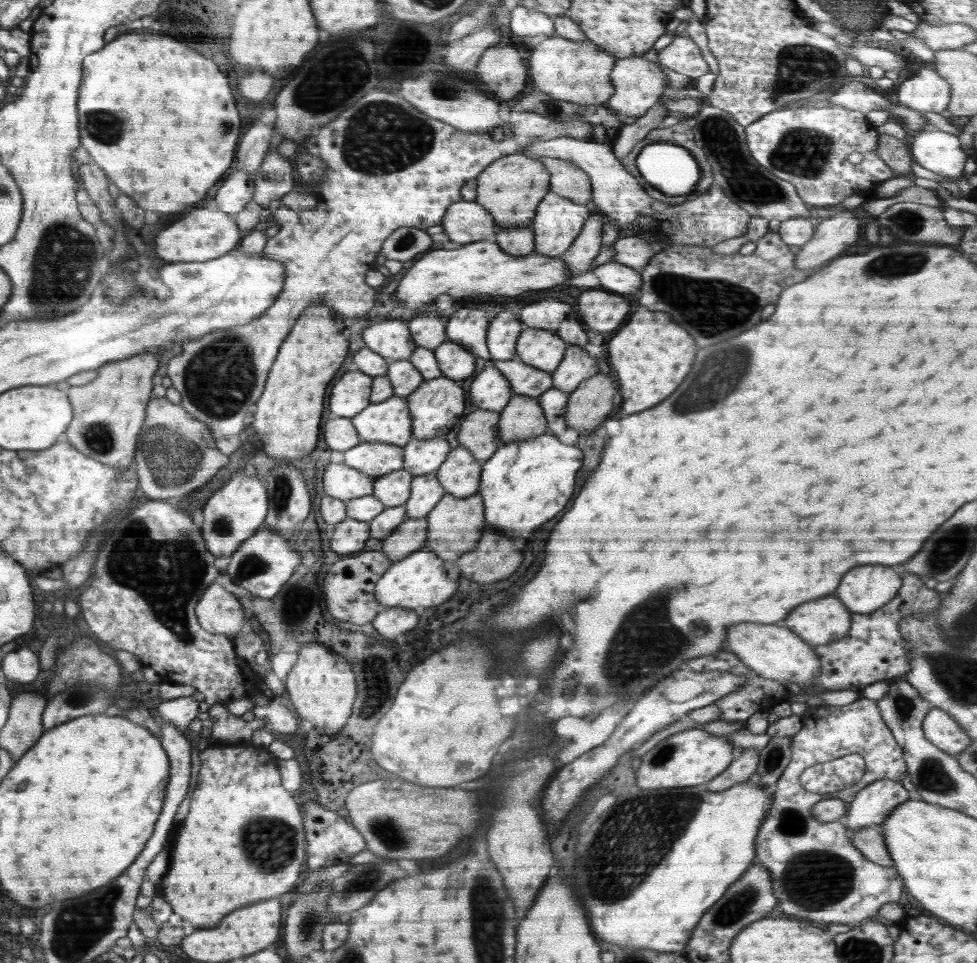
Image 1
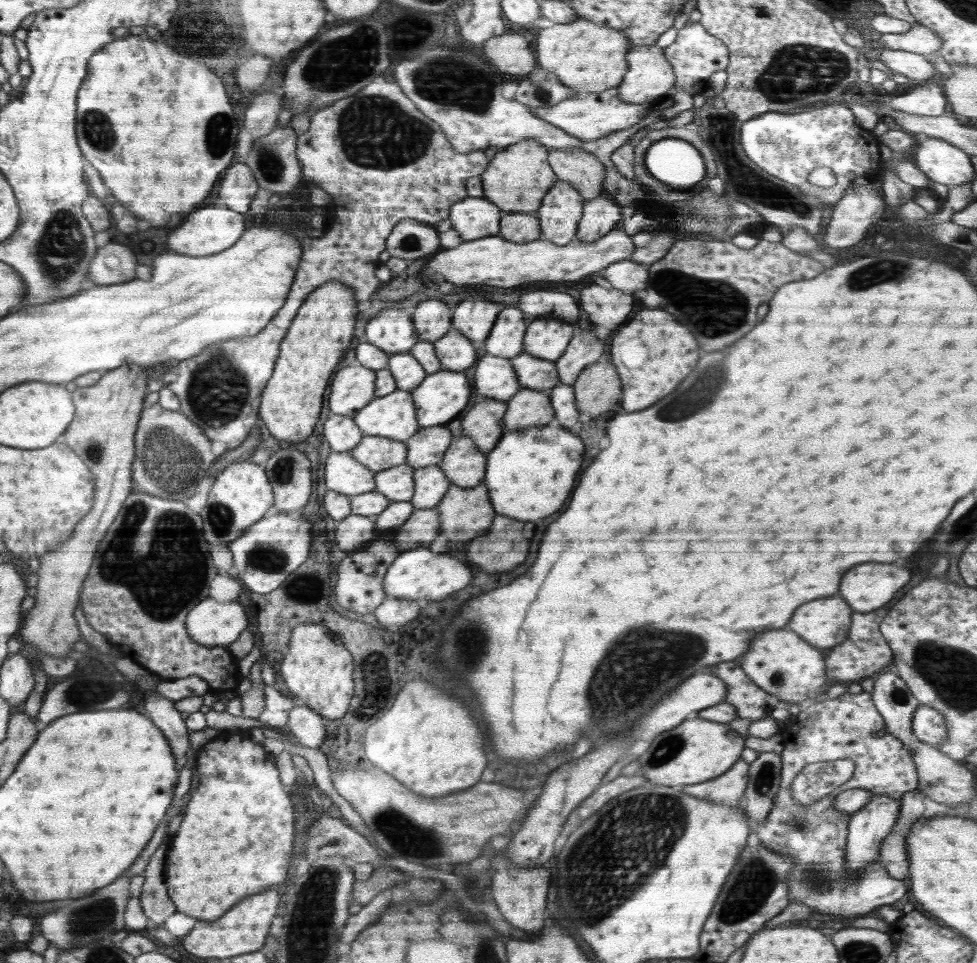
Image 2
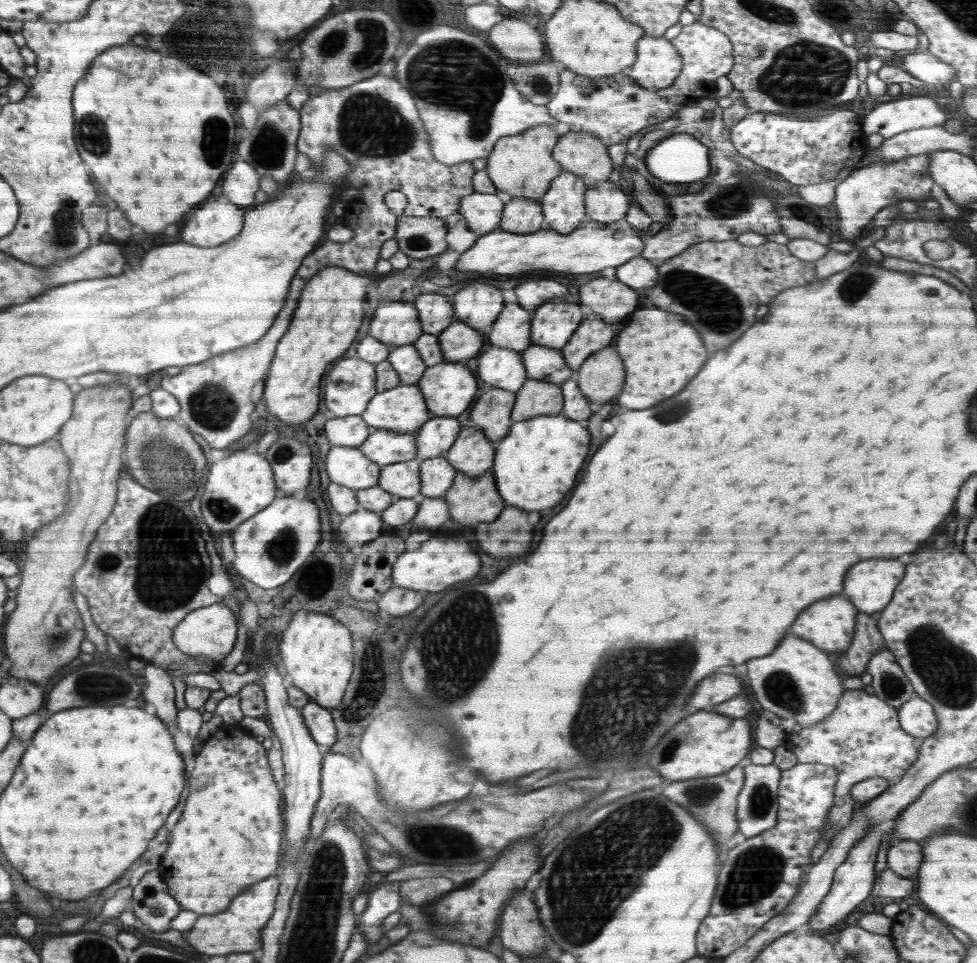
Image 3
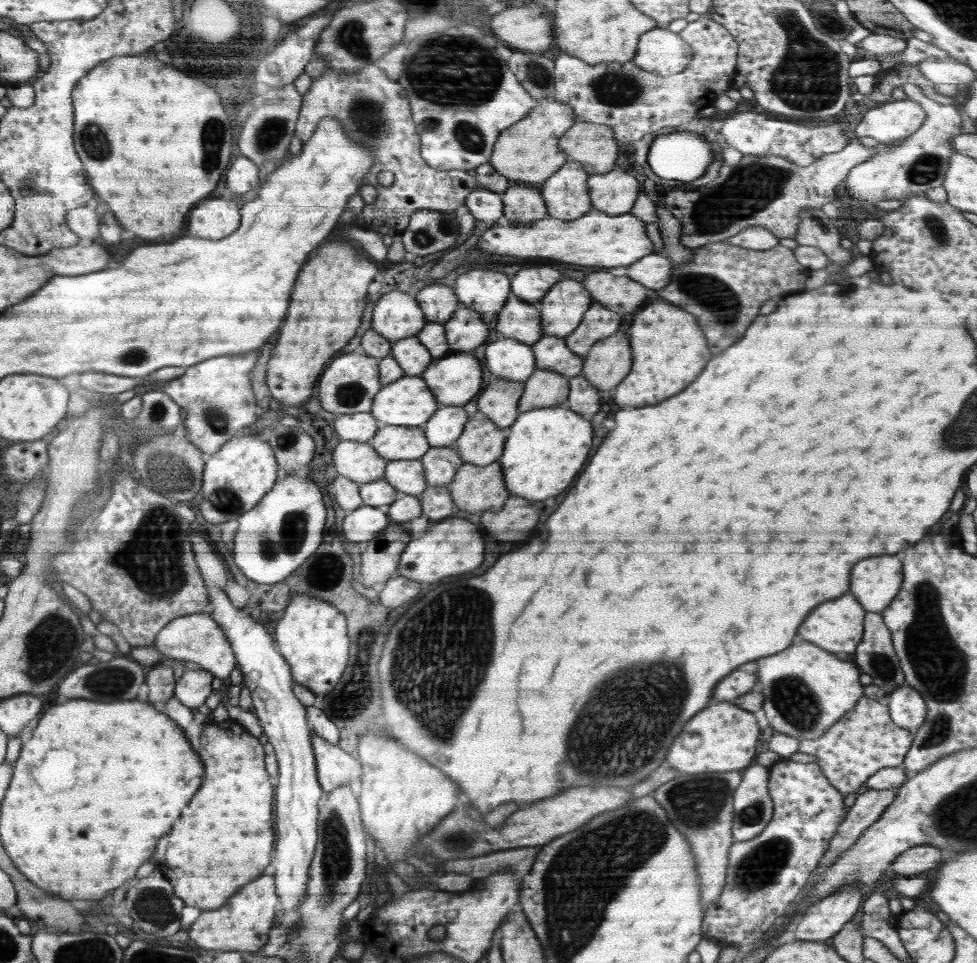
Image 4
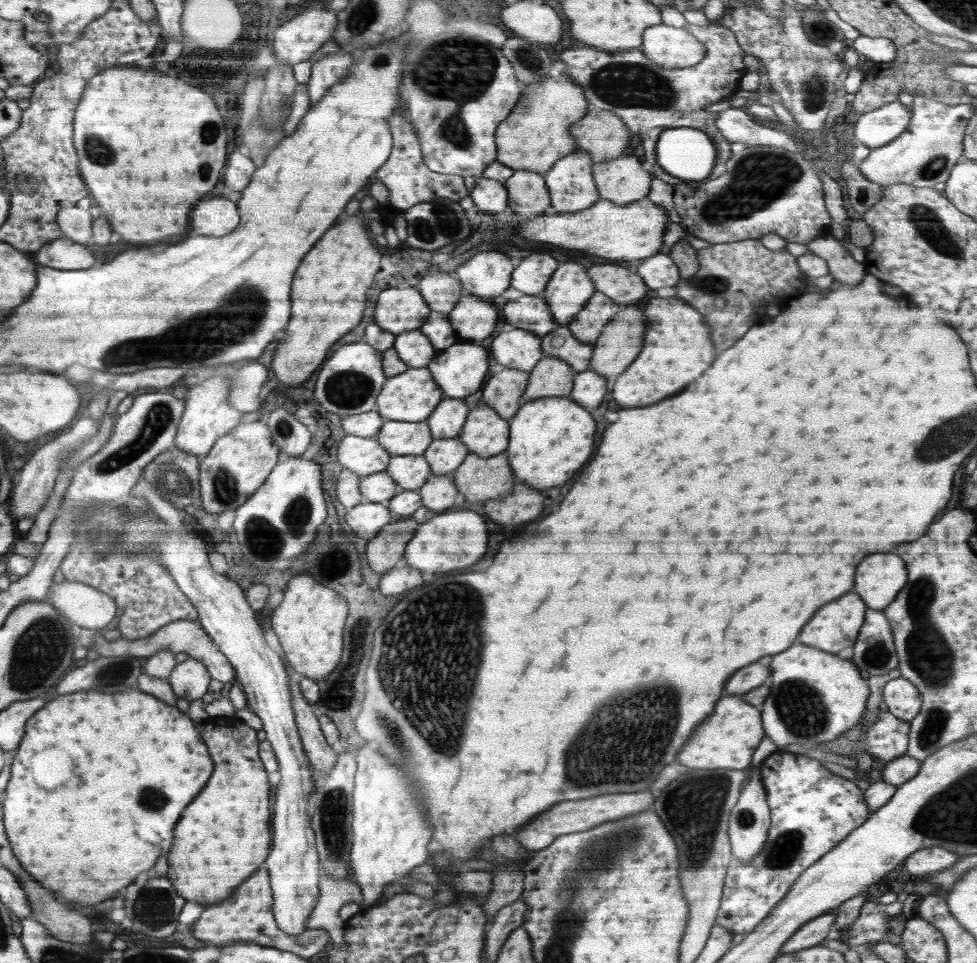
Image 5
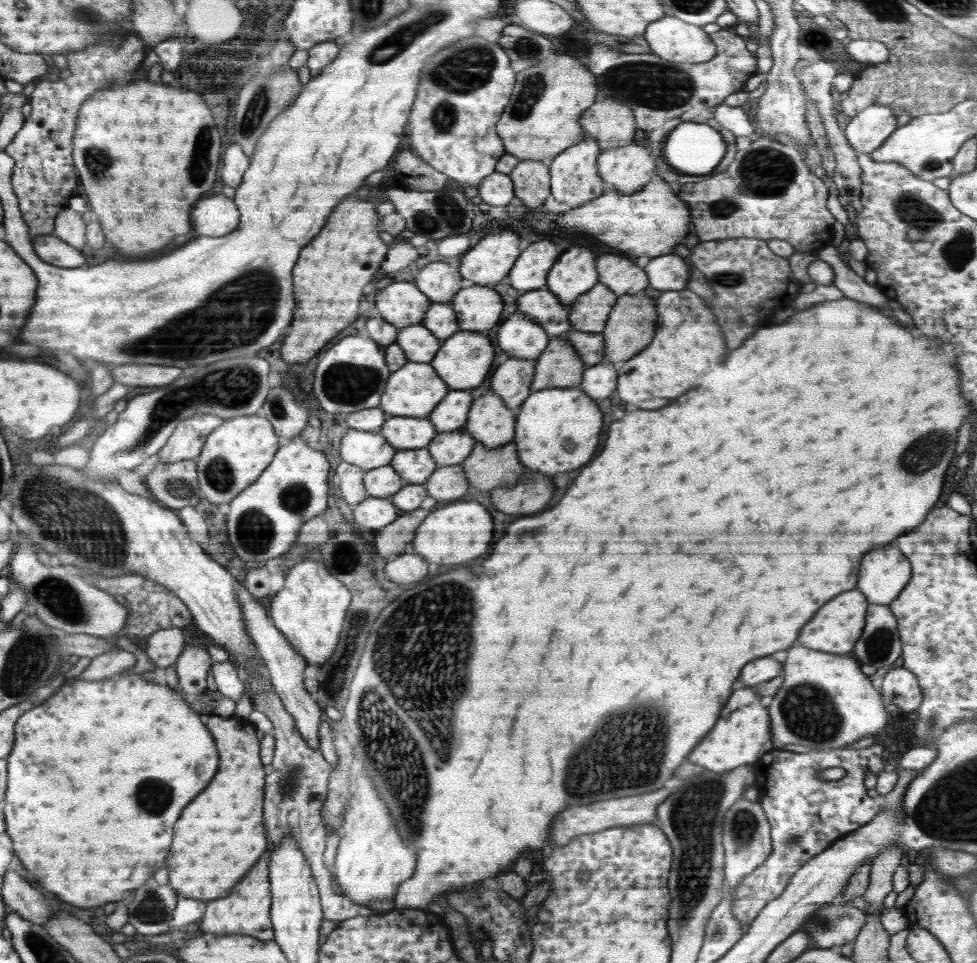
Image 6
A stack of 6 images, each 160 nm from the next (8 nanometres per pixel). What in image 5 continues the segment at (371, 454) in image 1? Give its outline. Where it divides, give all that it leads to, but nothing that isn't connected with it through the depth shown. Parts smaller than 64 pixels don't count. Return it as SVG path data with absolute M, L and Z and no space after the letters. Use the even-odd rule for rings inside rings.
M385 420L376 435L380 446L383 446L391 456L408 454L423 455L433 441L428 423L400 422Z

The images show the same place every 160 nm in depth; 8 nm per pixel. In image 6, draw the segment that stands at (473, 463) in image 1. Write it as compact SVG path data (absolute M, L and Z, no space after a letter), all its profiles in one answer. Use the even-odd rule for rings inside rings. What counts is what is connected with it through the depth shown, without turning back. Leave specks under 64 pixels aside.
M486 392L474 399L463 430L486 448L511 442L515 435L516 416L520 410L504 406L500 395Z

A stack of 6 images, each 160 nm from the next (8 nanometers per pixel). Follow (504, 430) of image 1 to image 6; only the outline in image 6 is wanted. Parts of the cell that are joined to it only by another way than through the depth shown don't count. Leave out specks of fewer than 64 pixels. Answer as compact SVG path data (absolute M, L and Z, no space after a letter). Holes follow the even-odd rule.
M552 337L542 354L535 359L531 392L548 388L578 387L587 368L565 337Z

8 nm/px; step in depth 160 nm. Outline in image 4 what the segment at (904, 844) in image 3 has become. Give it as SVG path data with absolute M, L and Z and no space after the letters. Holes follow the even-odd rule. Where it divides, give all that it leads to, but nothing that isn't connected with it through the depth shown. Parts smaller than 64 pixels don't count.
M918 845L911 849L905 850L892 861L890 871L901 875L901 877L915 877L934 868L940 860L942 853L940 848L930 845Z

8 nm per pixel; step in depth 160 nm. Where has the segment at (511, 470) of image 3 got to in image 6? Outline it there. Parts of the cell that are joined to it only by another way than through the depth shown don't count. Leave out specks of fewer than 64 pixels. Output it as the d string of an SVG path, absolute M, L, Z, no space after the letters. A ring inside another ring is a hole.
M578 387L548 388L530 393L521 404L516 416L513 442L519 461L526 469L542 474L560 474L576 470L592 460L602 432L602 412L594 400ZM566 440L574 442L572 450L566 450Z

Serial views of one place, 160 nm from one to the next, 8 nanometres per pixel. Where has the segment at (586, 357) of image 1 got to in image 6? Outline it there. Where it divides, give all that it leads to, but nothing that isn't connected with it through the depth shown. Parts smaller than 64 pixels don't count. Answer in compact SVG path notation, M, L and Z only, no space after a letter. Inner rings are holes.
M595 284L568 306L572 330L601 333L617 298L605 284Z

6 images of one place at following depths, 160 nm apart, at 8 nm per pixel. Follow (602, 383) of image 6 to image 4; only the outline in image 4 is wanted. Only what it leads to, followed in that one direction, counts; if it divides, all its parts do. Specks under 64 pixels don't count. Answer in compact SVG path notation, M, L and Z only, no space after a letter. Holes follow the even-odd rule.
M581 374L569 379L569 396L565 406L582 416L596 414L603 402L599 396L600 390L594 388Z

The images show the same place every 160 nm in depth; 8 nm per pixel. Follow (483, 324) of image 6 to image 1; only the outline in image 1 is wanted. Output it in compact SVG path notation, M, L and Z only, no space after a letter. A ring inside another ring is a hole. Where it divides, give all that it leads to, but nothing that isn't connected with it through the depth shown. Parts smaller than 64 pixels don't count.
M447 339L433 351L443 376L463 381L474 372L474 363L477 358L465 347Z

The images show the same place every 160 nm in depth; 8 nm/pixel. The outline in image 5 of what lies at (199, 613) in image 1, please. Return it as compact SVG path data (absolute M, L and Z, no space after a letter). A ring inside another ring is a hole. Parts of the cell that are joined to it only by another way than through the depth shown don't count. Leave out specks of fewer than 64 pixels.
M179 620L172 622L171 625L160 629L158 633L152 634L150 637L139 638L135 641L121 637L118 637L116 641L110 641L105 640L102 634L95 634L95 636L94 640L91 641L92 647L88 648L88 651L94 650L94 652L100 654L100 657L110 658L120 655L134 655L140 660L147 660L149 657L155 656L156 653L159 653L162 650L171 650L174 654L184 652L190 659L196 659L196 661L202 662L210 673L211 678L220 680L220 682L223 682L224 684L230 681L234 682L236 674L238 673L227 660L227 655L219 649L216 643L212 642L212 639L207 635L207 632L204 631L202 627L200 628L194 621Z

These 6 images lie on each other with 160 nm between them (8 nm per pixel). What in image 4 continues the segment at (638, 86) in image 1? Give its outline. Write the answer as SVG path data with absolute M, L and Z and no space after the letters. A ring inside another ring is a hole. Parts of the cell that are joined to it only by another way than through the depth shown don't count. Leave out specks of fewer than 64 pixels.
M657 26L639 38L632 61L646 72L666 78L684 70L692 55L693 48L678 33Z

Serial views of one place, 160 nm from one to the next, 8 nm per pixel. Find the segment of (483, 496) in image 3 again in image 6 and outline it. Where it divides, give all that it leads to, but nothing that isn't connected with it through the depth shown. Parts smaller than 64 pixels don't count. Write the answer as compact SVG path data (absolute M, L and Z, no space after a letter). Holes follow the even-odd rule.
M513 441L496 448L486 448L476 442L472 452L461 462L461 467L474 492L516 486L519 476L526 471Z

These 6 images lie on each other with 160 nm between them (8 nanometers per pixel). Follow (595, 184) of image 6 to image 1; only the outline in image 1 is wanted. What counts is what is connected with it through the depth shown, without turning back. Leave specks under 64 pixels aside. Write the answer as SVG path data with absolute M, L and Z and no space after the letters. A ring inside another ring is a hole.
M549 191L538 203L530 224L535 236L534 252L559 258L578 238L591 213L586 205Z

